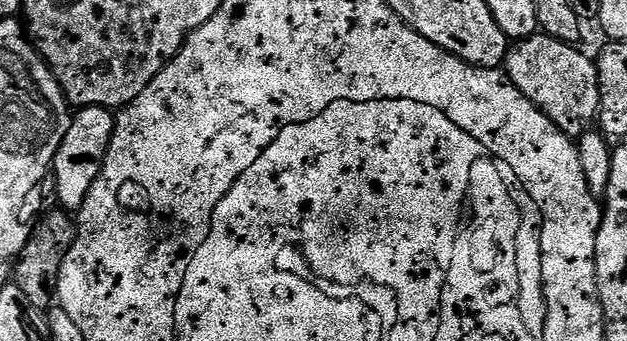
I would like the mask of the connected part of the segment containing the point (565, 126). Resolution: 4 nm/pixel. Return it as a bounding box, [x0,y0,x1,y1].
[503,32,601,140]

